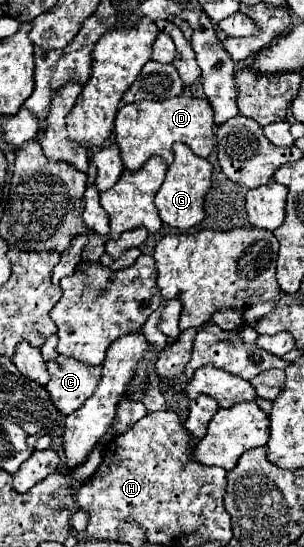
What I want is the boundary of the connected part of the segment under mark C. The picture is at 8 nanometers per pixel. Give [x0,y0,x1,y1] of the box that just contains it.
[46,356,102,414]

